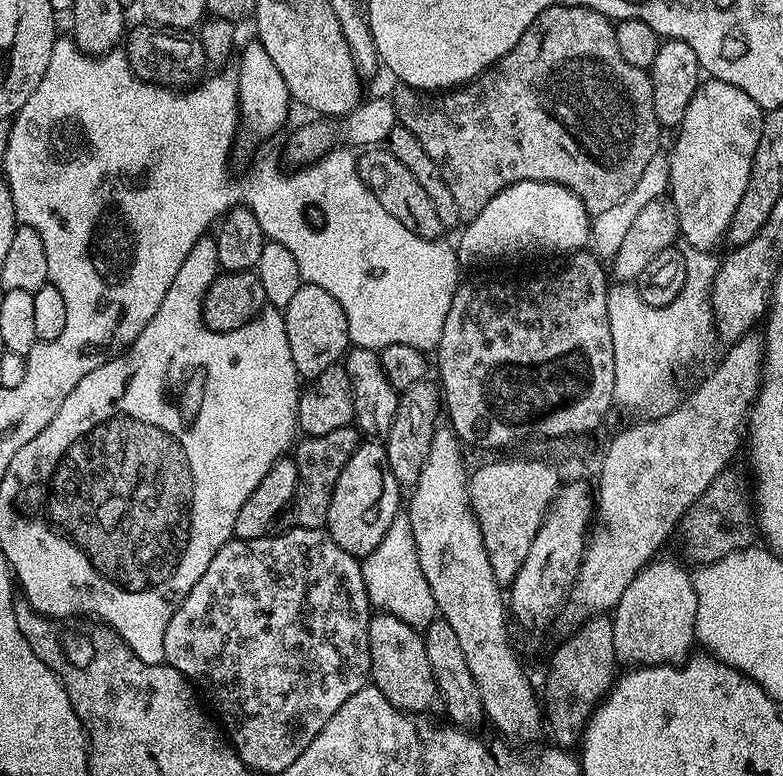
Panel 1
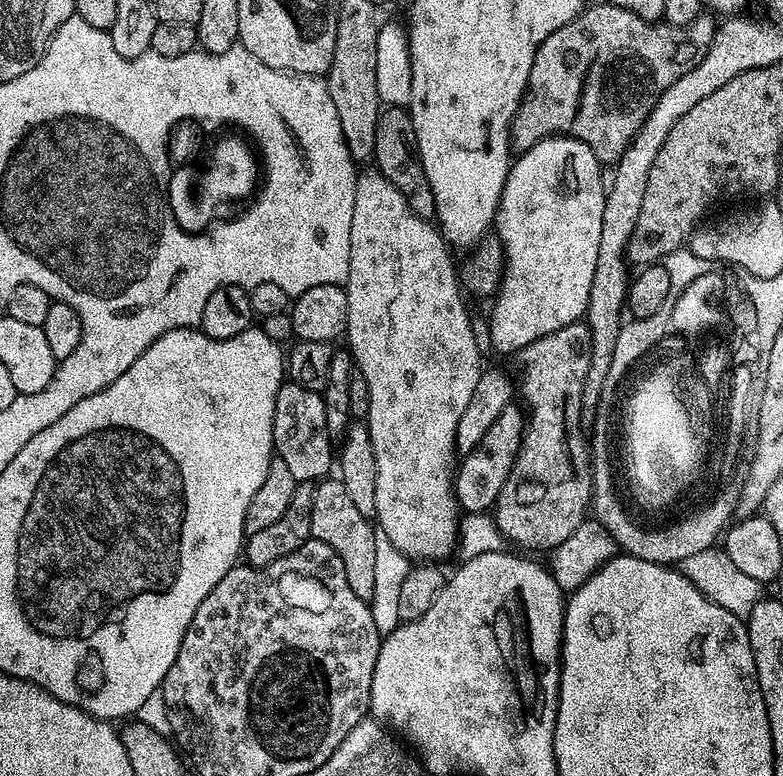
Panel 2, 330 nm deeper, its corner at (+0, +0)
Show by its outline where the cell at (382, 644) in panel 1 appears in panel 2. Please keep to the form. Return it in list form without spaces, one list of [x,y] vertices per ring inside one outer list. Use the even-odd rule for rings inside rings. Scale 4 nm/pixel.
[[[325,478],[314,487],[314,506],[310,510],[312,539],[326,542],[326,546],[330,546],[330,550],[334,550],[338,558],[342,558],[342,566],[346,570],[346,582],[350,582],[350,590],[354,590],[358,598],[371,601],[372,595],[376,592],[376,536],[378,540],[378,532],[373,521],[362,515],[361,511],[354,506],[353,499],[350,498],[343,481],[340,478],[332,479]]]

